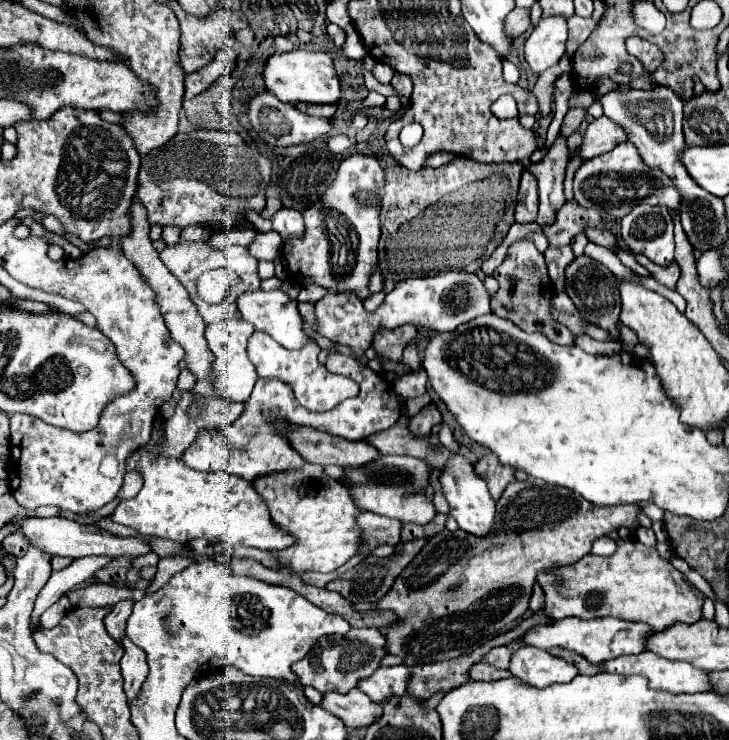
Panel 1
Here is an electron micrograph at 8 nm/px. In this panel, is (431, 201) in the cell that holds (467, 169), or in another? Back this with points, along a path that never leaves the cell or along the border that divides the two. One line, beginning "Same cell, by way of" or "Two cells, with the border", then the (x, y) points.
Same cell, by way of (453, 186)

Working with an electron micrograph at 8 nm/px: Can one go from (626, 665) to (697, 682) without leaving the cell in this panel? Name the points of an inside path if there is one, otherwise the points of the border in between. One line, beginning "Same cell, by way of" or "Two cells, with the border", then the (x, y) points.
Same cell, by way of (635, 670), (668, 677)

